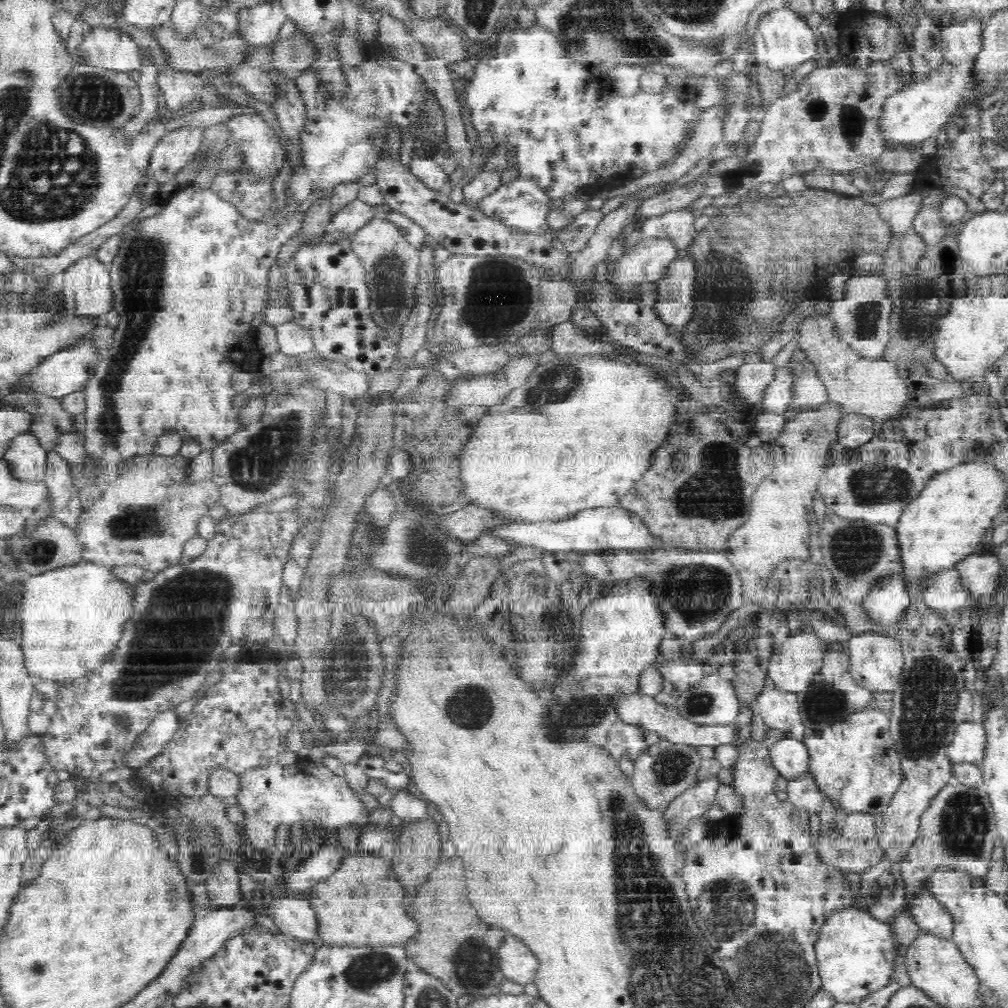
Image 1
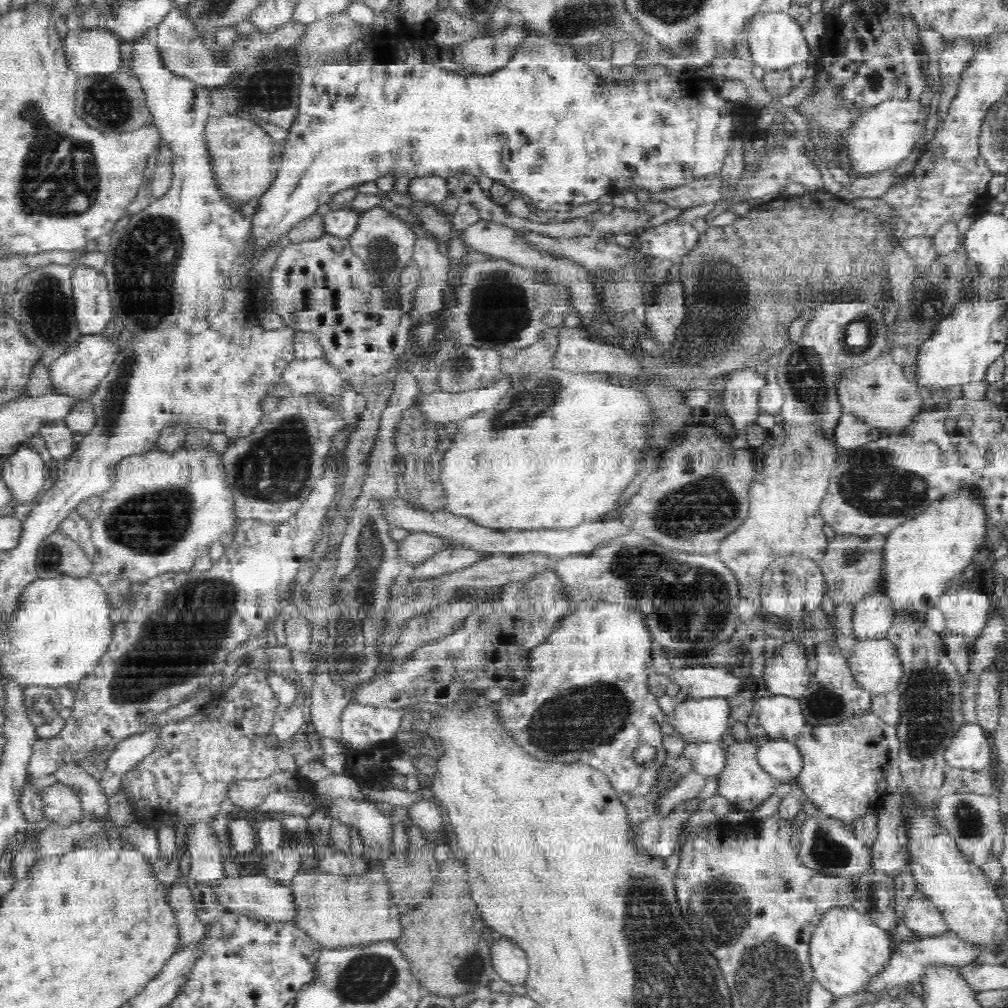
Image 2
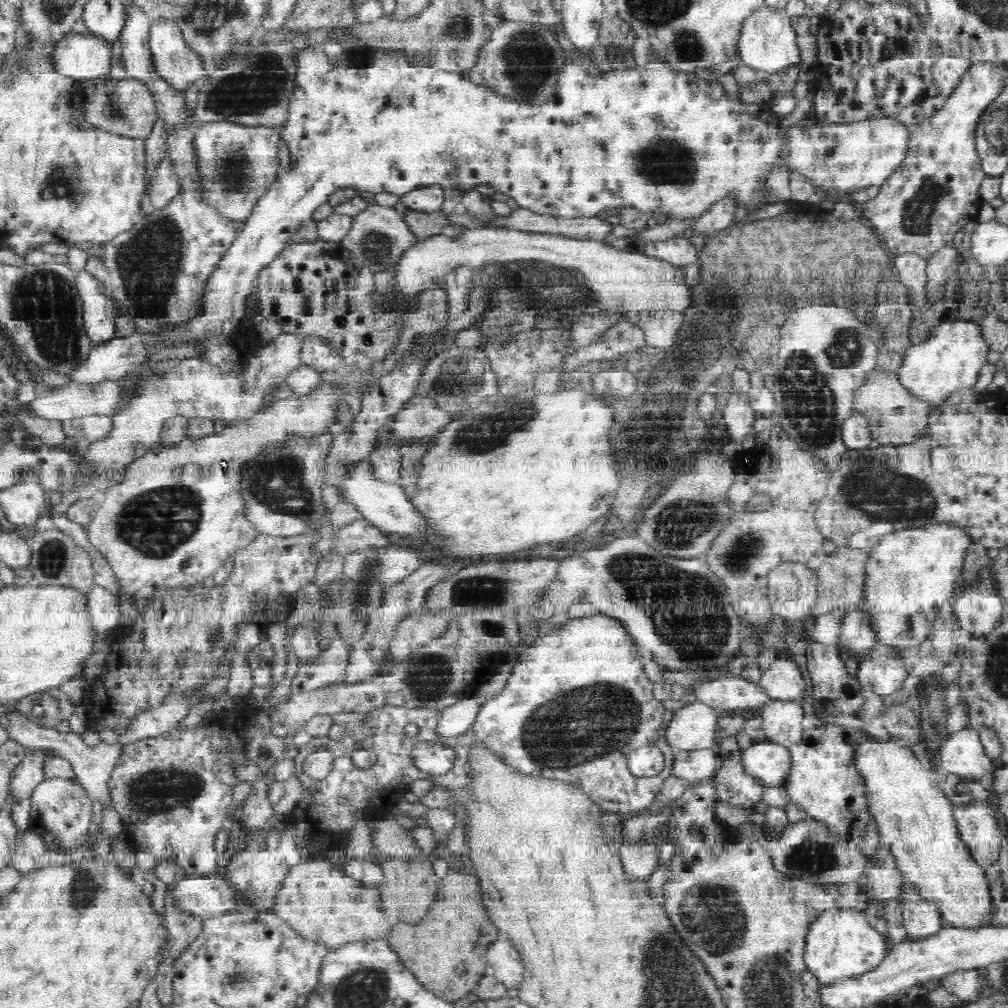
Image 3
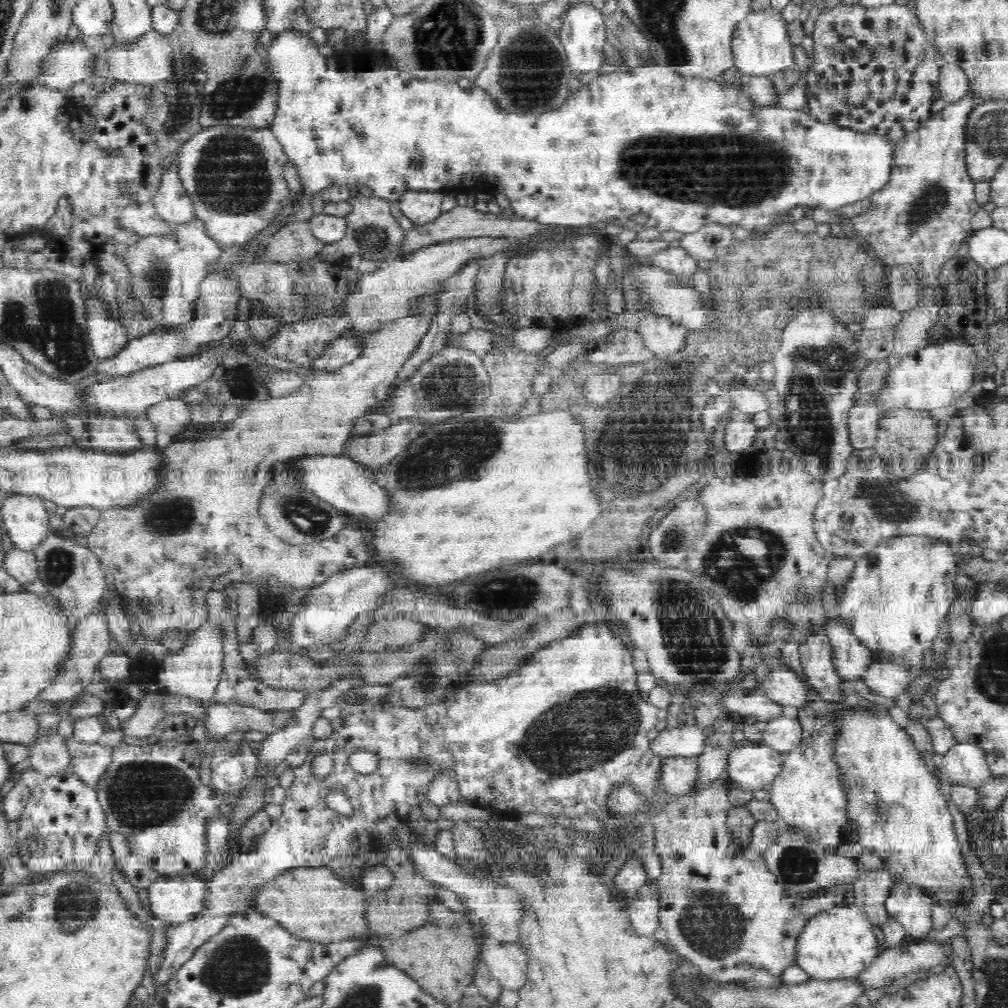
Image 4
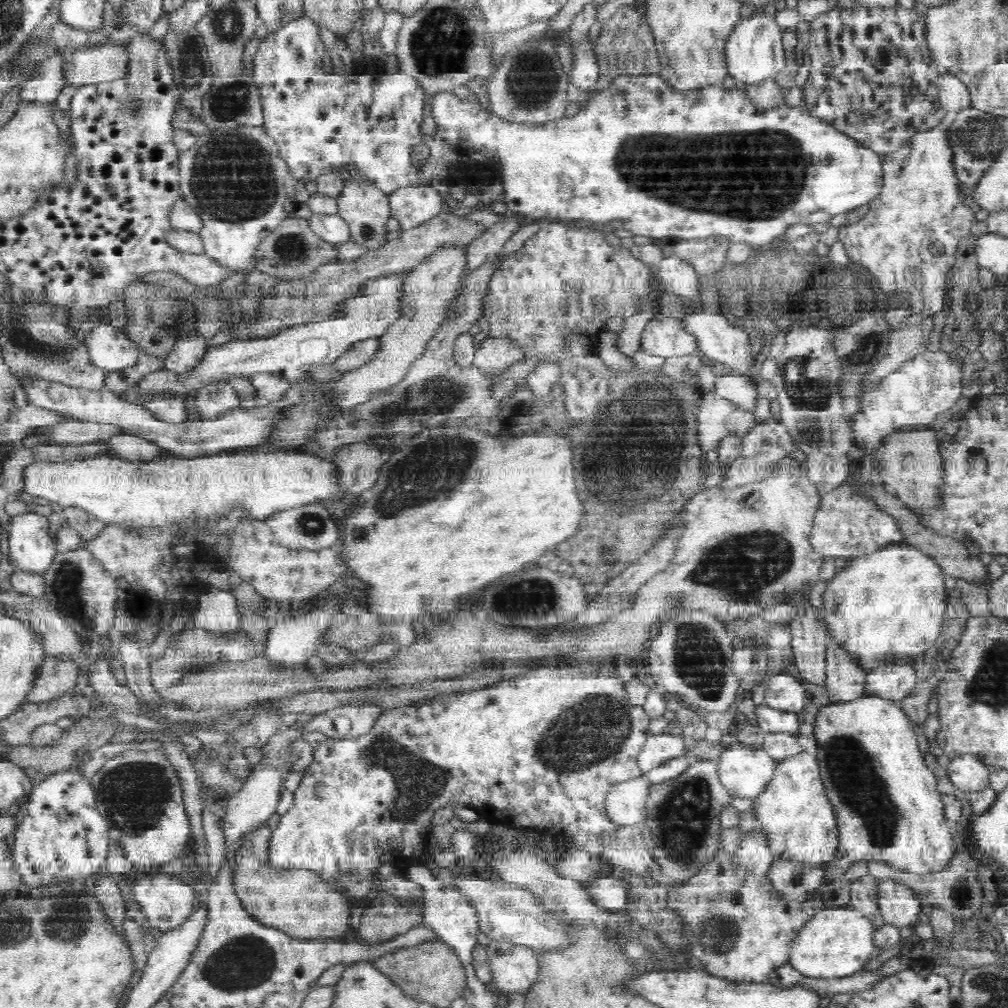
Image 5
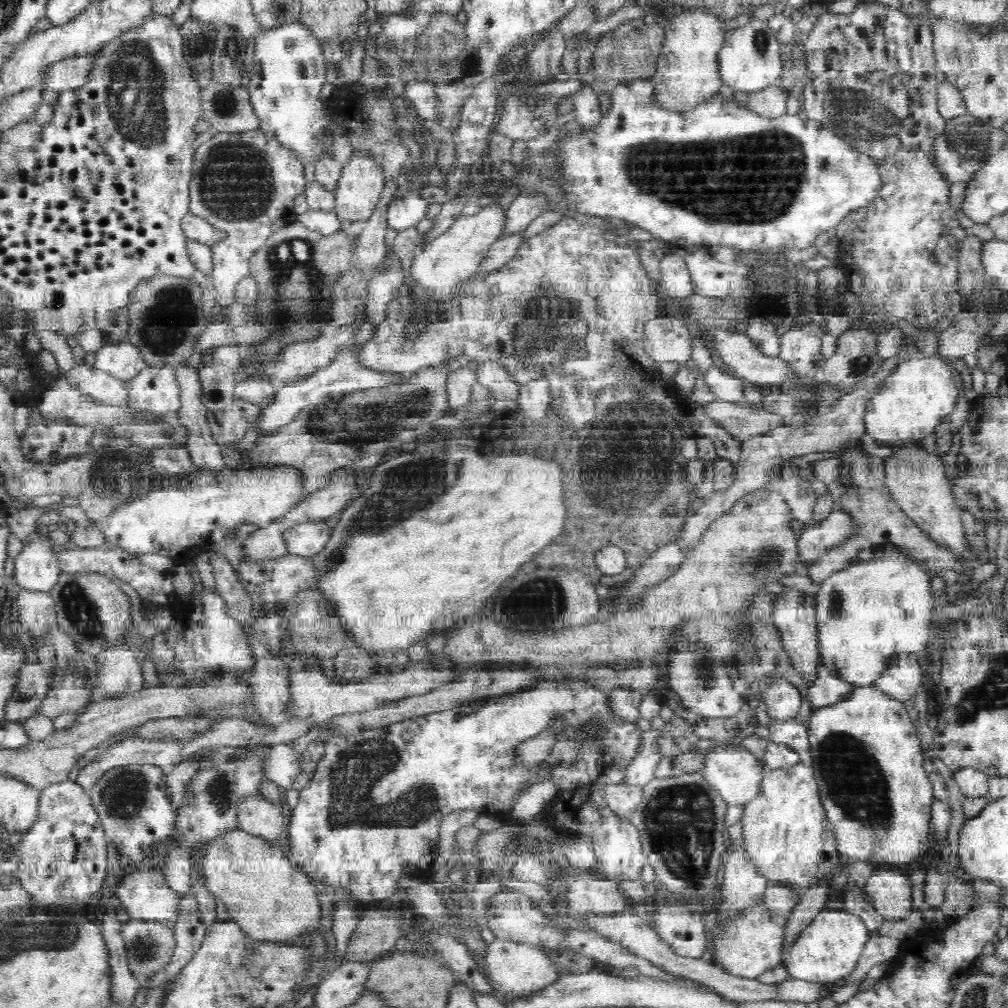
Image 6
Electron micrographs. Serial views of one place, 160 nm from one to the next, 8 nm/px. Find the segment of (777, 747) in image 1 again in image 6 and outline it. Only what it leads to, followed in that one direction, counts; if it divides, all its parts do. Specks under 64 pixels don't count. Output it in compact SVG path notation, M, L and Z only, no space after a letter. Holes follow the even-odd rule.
M716 748L707 753L702 773L728 805L745 805L760 792L763 778L771 770L762 757L746 748Z

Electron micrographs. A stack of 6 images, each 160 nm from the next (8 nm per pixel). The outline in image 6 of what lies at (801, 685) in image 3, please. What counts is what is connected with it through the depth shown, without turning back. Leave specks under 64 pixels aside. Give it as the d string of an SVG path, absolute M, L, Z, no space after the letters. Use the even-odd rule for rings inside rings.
M778 677L774 684L764 692L764 703L771 718L788 720L794 718L800 710L802 696L800 691L786 677Z

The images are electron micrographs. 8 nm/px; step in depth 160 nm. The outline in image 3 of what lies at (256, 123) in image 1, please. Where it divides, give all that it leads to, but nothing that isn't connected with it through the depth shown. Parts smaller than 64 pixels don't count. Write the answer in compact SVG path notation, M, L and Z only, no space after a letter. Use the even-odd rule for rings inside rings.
M227 120L200 122L195 147L199 153L204 189L207 200L224 216L236 221L247 219L260 196L276 181L281 168L277 155L280 138L280 130L274 127L246 126Z

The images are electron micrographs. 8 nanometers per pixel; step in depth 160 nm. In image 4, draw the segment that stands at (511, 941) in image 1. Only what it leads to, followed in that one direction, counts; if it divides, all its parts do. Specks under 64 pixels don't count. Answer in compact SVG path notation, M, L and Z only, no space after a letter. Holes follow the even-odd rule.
M488 937L483 942L482 962L504 990L517 991L526 980L526 959L517 941L500 942Z

